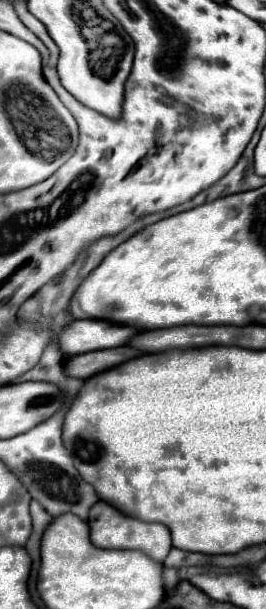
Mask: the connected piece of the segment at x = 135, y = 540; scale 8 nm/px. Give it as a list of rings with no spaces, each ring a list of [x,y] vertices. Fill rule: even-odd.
[[[97,502],[91,508],[89,514],[89,538],[91,544],[97,548],[113,548],[113,550],[139,550],[143,554],[147,554],[149,558],[153,558],[155,562],[163,562],[165,556],[171,550],[171,534],[163,524],[157,522],[139,522],[133,518],[123,516],[119,510],[115,510],[111,504],[107,502]]]

